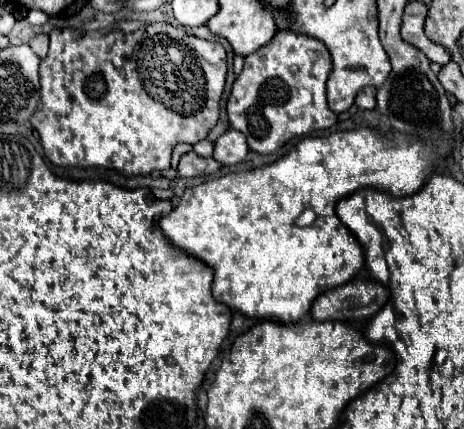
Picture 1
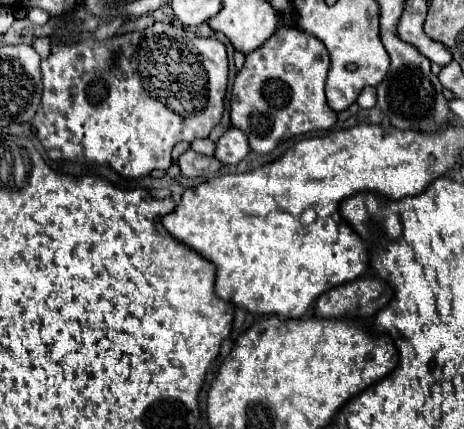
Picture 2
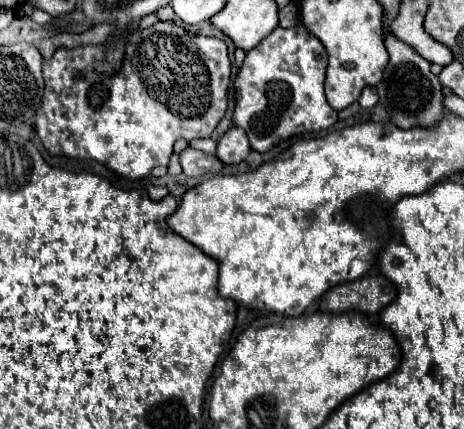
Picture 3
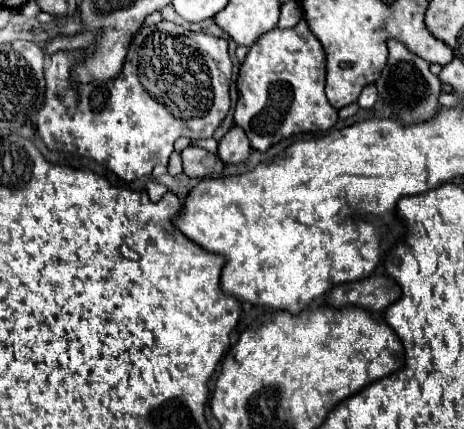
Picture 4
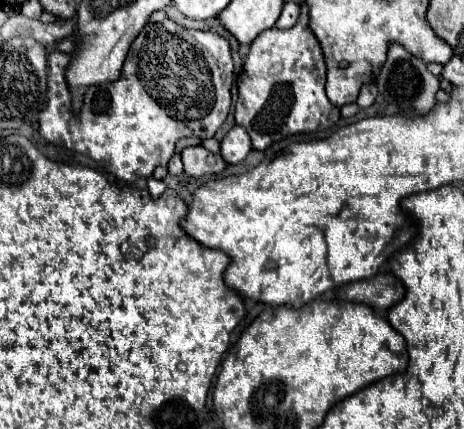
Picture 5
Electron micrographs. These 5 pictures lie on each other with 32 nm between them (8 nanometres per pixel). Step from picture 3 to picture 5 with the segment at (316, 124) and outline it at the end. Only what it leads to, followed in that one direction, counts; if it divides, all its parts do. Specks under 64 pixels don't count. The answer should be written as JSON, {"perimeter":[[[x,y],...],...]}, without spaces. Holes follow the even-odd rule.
{"perimeter":[[[300,4],[300,18],[288,30],[264,30],[250,46],[250,54],[238,76],[236,124],[246,128],[256,150],[292,134],[310,134],[334,126],[340,108],[328,102],[324,92],[326,62],[318,40],[308,28],[308,6]]]}

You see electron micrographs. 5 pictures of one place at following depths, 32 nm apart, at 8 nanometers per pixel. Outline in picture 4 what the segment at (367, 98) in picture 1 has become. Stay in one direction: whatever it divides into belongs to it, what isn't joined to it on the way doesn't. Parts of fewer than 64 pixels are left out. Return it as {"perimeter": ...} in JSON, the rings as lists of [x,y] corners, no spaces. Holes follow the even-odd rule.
{"perimeter":[[[369,84],[363,88],[362,94],[360,94],[360,98],[358,98],[358,104],[360,104],[360,108],[362,108],[362,106],[374,106],[377,100],[377,88],[374,84]]]}

